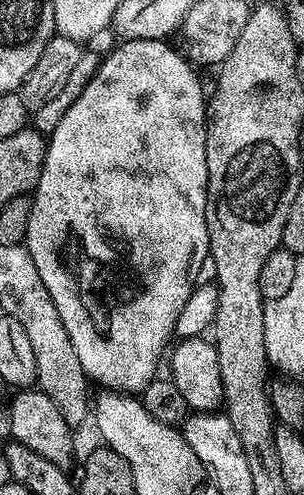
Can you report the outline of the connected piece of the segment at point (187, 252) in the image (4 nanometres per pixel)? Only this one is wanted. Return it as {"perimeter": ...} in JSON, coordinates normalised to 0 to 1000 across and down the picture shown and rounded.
{"perimeter":[[[513,77],[467,85],[411,81],[395,89],[401,93],[378,95],[349,117],[329,119],[313,156],[286,170],[286,178],[273,178],[273,186],[260,186],[260,202],[247,202],[247,210],[234,210],[234,218],[207,226],[207,242],[194,242],[181,267],[158,273],[141,347],[128,356],[122,382],[102,394],[102,444],[89,444],[89,477],[76,493],[102,509],[102,525],[115,525],[115,541],[128,541],[128,558],[141,564],[155,590],[168,590],[168,606],[181,606],[181,622],[194,622],[207,663],[220,663],[220,679],[234,679],[234,695],[247,695],[247,713],[260,717],[260,735],[273,735],[280,758],[309,768],[316,778],[322,772],[322,782],[332,784],[461,792],[487,772],[520,762],[516,729],[526,727],[530,713],[533,723],[546,713],[572,681],[579,646],[589,644],[605,614],[635,590],[674,521],[688,519],[688,471],[674,442],[681,202],[674,210],[661,166],[635,143],[645,139],[625,131],[605,107],[582,103],[579,109],[553,93],[553,83]]]}

